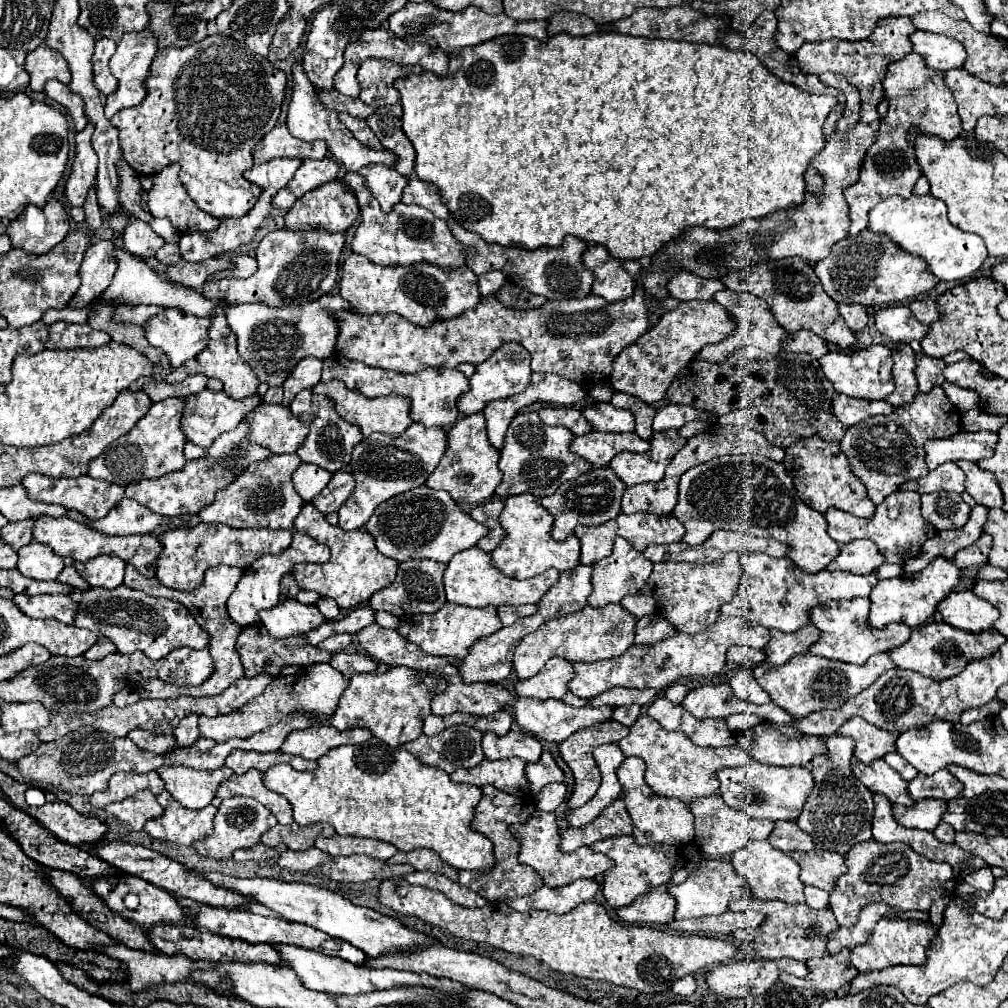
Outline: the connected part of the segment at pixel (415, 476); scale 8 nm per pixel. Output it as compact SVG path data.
M412 424L406 432L402 432L398 436L372 434L368 438L364 438L360 444L354 446L354 452L352 452L350 466L352 466L352 474L356 478L356 488L354 488L352 496L338 510L338 516L340 516L340 524L338 526L342 530L362 528L364 522L372 516L372 512L376 510L378 504L386 502L388 498L392 498L396 494L402 494L402 492L412 490L416 486L422 486L426 482L428 474L438 466L444 450L446 450L446 430L442 430L442 428L422 428L422 424Z

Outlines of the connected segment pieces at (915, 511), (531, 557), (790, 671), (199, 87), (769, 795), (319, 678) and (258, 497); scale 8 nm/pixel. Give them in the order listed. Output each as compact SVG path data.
M898 490L898 492L890 494L882 504L876 506L876 512L872 518L858 518L854 514L846 514L838 508L830 508L826 512L826 520L828 520L828 534L838 544L846 544L856 538L868 538L878 546L878 550L886 556L886 560L890 564L906 564L910 558L918 556L918 552L922 550L922 544L934 532L934 528L930 524L926 524L926 520L922 518L920 494L908 492L908 490Z
M518 494L504 500L504 510L498 518L500 526L506 530L504 540L498 548L490 554L490 564L500 570L504 576L526 580L532 576L542 574L548 568L556 568L558 572L566 572L580 562L580 542L576 536L568 536L568 540L554 540L550 538L552 516L550 512L538 502L534 494Z
M798 654L798 656L792 656L782 666L772 666L770 662L758 664L754 668L754 678L770 694L774 704L788 710L794 718L802 718L814 710L842 708L844 702L848 702L850 698L866 690L888 668L894 668L894 664L886 654L870 656L870 660L862 666L836 662L836 660L828 660L814 654Z
M214 34L188 48L160 50L152 60L144 86L146 98L142 104L122 110L110 120L120 132L120 148L132 170L140 176L152 176L170 162L178 162L182 166L182 184L202 210L216 218L246 214L256 204L262 190L242 174L252 166L250 150L276 126L286 90L284 72L270 64L268 58L250 52L246 44L232 36Z
M750 760L740 768L720 768L716 772L716 778L720 780L720 796L728 806L744 810L754 818L768 818L772 822L796 820L802 812L806 796L810 796L810 790L814 786L814 778L804 766L766 766L756 760Z
M314 664L310 668L300 670L294 676L274 678L260 696L256 696L246 706L242 706L230 714L222 714L222 716L214 716L214 718L200 716L200 720L198 720L200 734L204 738L212 738L216 742L226 742L230 738L250 738L252 734L278 724L292 712L306 712L306 714L318 716L316 724L328 724L328 718L334 714L338 700L346 686L348 686L348 680L338 670L334 670L330 664Z
M272 454L266 460L252 462L230 486L218 492L216 500L198 516L202 522L222 522L234 528L294 528L304 500L292 484L292 474L302 460L296 454Z

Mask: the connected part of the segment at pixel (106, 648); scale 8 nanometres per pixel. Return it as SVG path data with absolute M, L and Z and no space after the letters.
M100 638L84 656L86 658L104 658L108 654L112 654L116 648L112 646L112 642L108 638Z

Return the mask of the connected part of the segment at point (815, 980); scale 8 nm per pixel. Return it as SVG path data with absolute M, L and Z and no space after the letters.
M848 950L840 952L838 956L822 956L806 962L808 974L806 978L794 978L788 974L782 974L780 980L788 982L794 988L812 988L812 990L838 990L846 982L850 982L854 976L858 976L858 970L850 964Z

